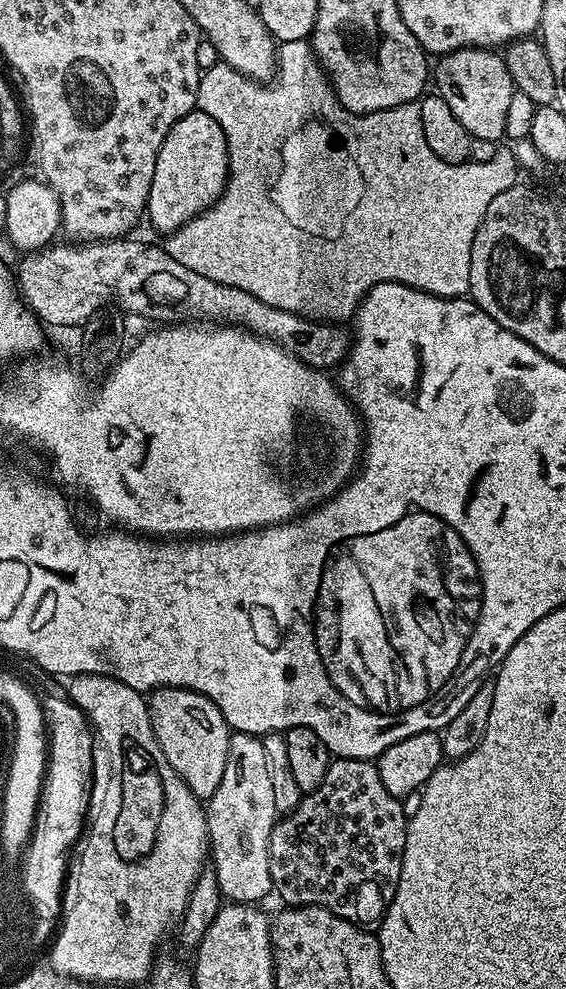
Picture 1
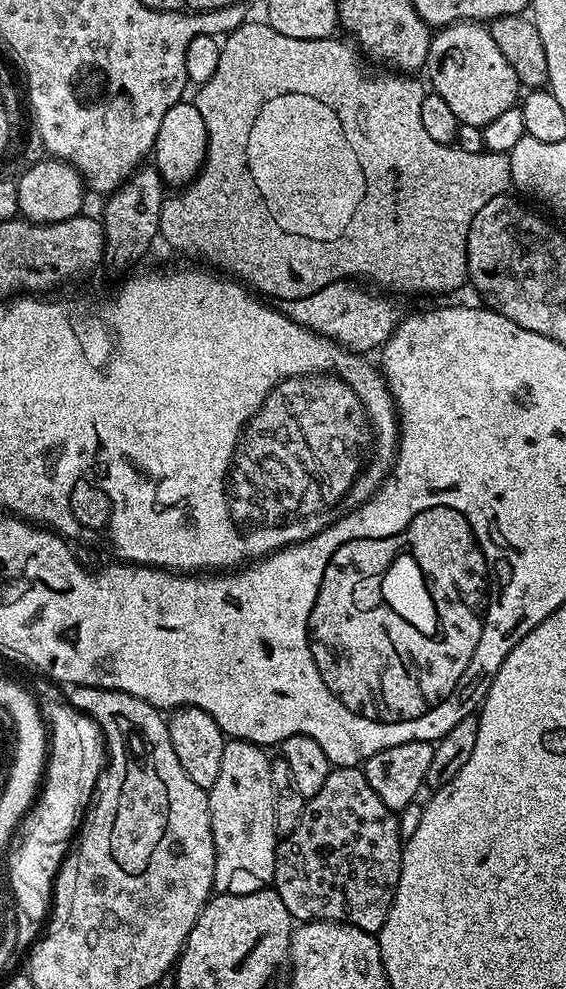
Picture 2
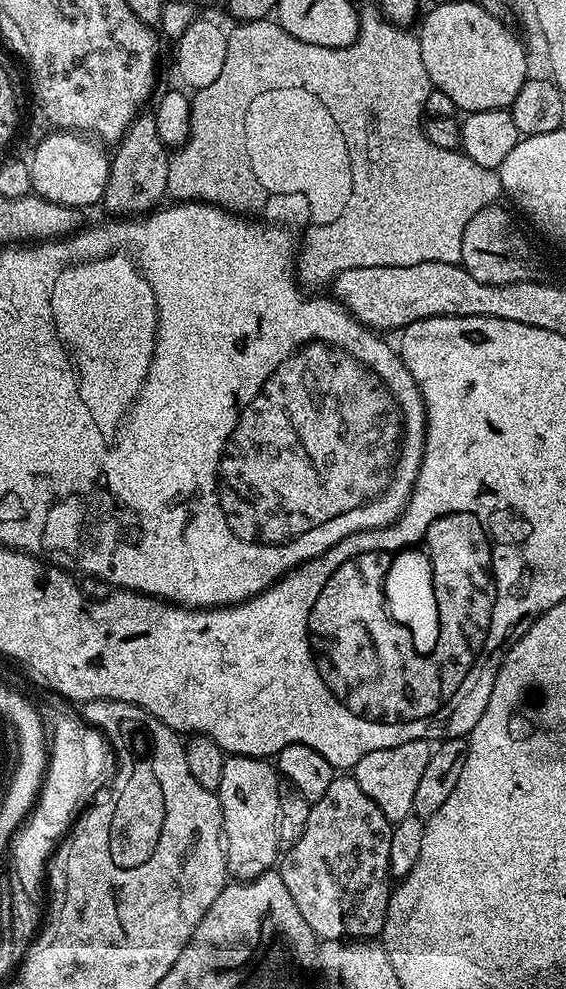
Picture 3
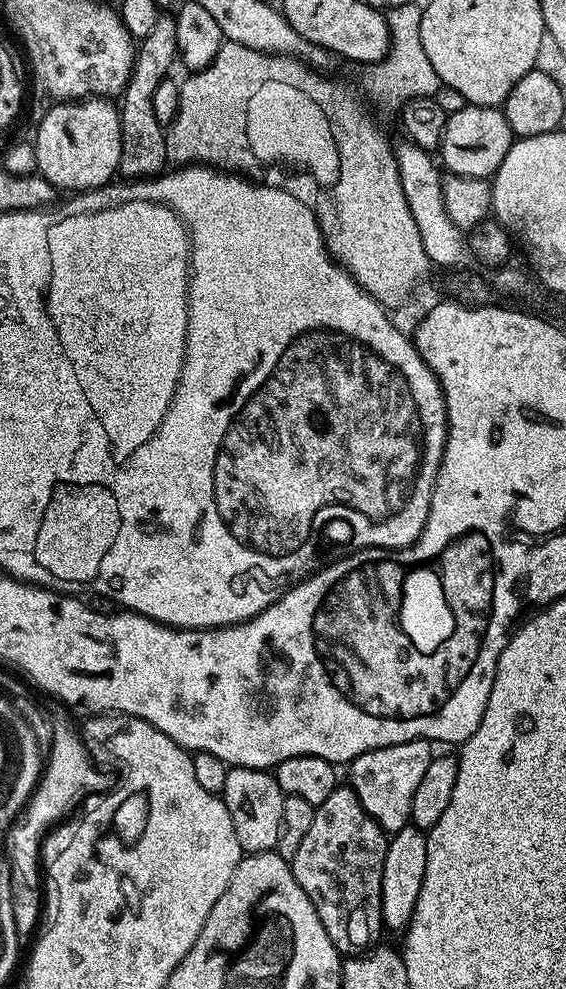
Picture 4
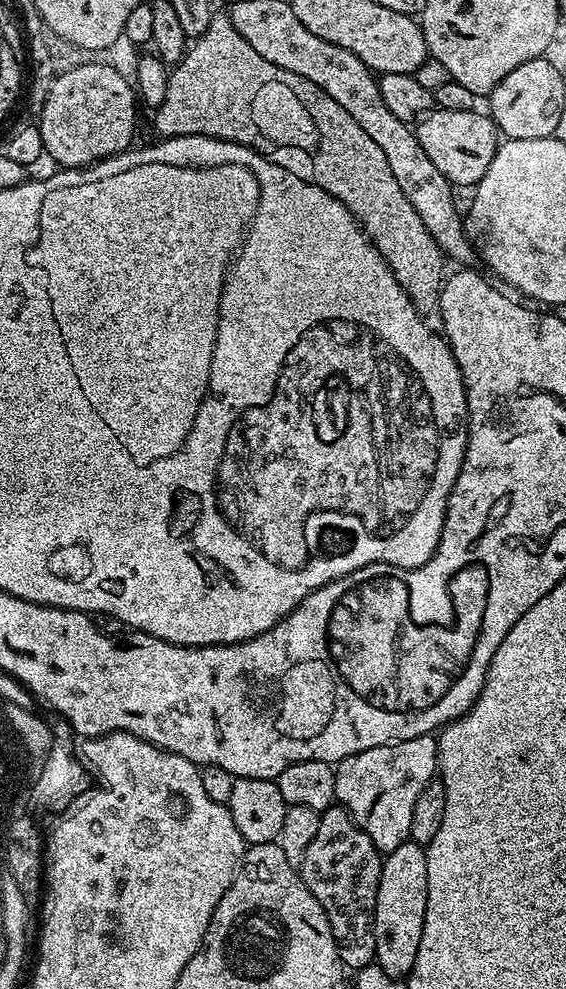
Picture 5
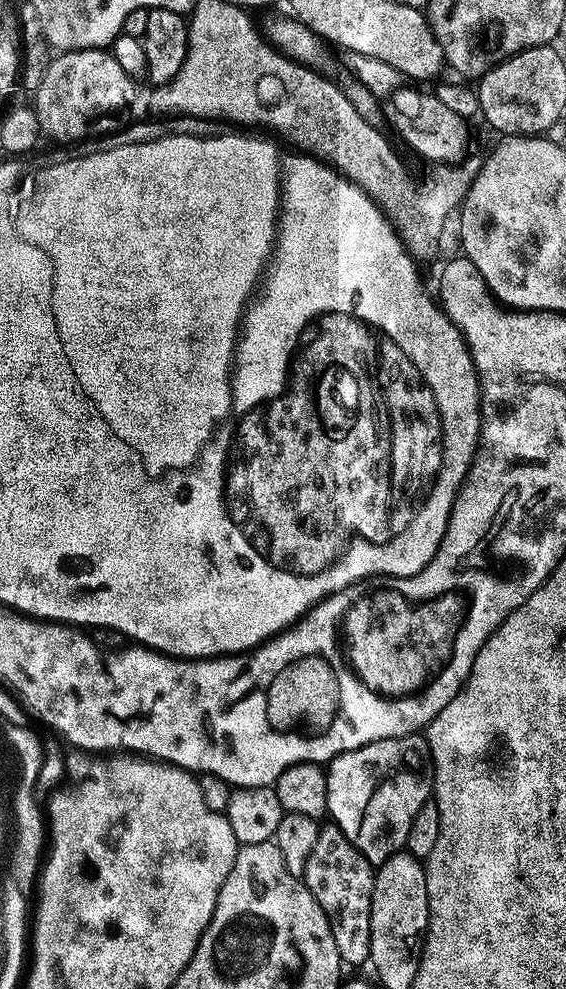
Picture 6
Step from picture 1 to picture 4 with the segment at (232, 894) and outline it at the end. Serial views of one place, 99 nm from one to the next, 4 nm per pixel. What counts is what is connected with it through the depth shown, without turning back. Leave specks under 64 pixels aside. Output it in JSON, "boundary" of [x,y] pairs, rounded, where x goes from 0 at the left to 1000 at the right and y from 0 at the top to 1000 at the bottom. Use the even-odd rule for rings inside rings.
{"boundary":[[[405,776],[392,808],[413,831],[424,856],[433,862],[477,861],[493,854],[502,807],[504,803],[479,780],[463,777]]]}

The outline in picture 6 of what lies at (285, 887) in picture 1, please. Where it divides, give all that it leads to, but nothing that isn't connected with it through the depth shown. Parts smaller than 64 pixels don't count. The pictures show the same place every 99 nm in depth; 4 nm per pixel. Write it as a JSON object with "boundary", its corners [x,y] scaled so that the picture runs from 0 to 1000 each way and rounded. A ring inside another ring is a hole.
{"boundary":[[[574,832],[565,838],[562,852],[555,855],[555,863],[548,863],[548,872],[541,874],[541,880],[534,887],[539,896],[555,904],[562,916],[580,925],[580,931],[590,944],[590,957],[597,957],[597,965],[610,976],[645,974],[654,965],[654,916],[661,904],[661,888],[664,887],[661,876],[631,859],[604,843],[604,839],[594,833]]]}

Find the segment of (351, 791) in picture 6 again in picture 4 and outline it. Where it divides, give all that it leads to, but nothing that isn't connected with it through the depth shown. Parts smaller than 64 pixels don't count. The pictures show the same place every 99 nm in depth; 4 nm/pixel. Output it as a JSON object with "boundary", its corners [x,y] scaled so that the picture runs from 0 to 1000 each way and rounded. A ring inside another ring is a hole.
{"boundary":[[[726,748],[654,758],[620,769],[613,778],[613,792],[625,803],[633,803],[633,811],[640,811],[647,823],[654,823],[654,827],[661,827],[680,842],[691,843],[723,836],[724,811],[731,811],[731,799],[739,799],[739,791],[746,791],[746,783],[753,783],[753,775],[760,775],[767,763],[763,756],[765,753],[754,748]]]}

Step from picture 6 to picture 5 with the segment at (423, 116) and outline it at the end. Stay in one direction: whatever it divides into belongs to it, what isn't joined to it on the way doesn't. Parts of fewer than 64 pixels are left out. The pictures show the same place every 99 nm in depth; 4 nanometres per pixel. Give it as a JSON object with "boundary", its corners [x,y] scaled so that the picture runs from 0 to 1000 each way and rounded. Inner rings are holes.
{"boundary":[[[772,108],[733,126],[731,132],[746,152],[753,152],[760,164],[781,172],[781,176],[800,188],[837,188],[866,172],[880,149],[880,130],[867,116],[853,112],[792,111]]]}

